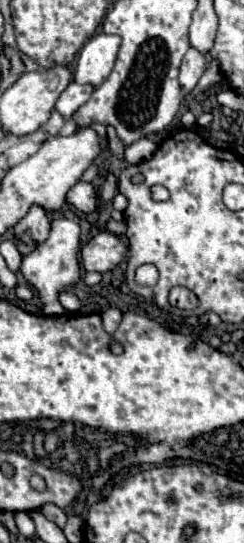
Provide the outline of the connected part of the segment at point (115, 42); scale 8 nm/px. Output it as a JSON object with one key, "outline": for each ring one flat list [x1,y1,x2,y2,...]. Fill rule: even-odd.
{"outline":[[96,33,80,51,74,81,76,83,92,83,98,87,112,71,116,55,118,55,120,39,118,35]]}

